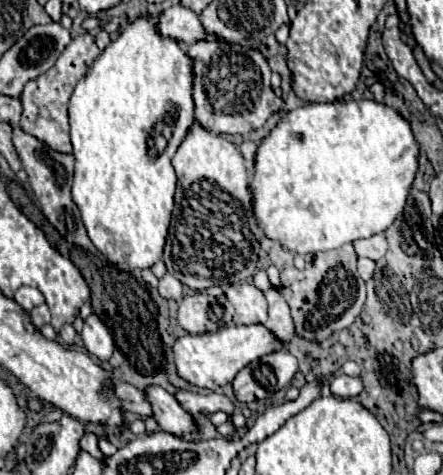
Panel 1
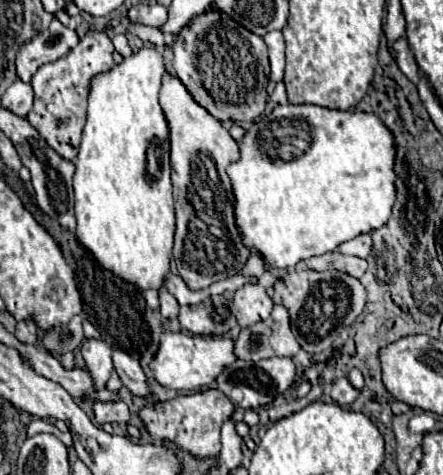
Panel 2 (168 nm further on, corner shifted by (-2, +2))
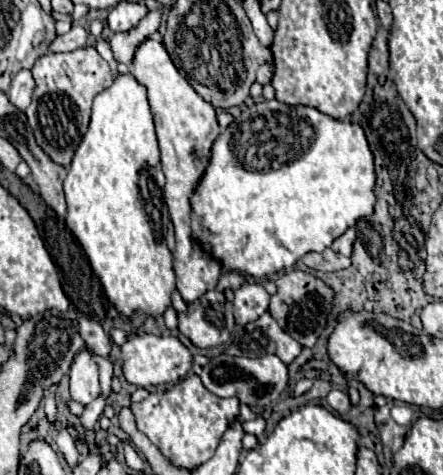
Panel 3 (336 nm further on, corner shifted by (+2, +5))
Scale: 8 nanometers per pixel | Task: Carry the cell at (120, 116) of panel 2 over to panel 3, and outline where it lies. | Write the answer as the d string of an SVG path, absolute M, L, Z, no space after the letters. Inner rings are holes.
M123 74L113 82L113 86L97 94L89 130L83 136L81 146L75 150L63 190L67 198L67 228L83 246L83 252L103 286L107 300L125 320L131 320L135 312L143 312L147 318L163 316L163 312L171 306L175 272L171 264L173 256L165 240L169 212L161 198L163 186L165 176L161 172L159 146L147 92L131 74Z

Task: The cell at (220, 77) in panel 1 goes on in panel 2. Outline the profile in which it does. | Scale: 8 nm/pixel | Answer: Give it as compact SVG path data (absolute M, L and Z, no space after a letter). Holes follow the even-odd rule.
M223 13L197 15L181 29L173 47L173 69L191 97L219 121L257 121L267 105L269 59L263 37L253 35Z

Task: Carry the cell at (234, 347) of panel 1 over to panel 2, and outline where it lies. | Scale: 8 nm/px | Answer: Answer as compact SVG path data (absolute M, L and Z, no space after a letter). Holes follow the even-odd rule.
M165 331L161 335L159 351L151 363L151 371L163 387L193 391L203 385L211 385L221 375L221 369L225 369L225 365L233 365L233 361L237 361L233 345L235 341L227 335L191 335Z

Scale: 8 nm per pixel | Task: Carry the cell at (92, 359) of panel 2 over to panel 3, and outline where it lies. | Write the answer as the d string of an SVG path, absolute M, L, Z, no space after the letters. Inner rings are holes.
M81 350L71 364L71 398L83 406L99 396L99 370L87 350Z

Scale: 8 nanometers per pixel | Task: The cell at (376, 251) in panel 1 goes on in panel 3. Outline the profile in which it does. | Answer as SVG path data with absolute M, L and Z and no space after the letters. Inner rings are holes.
M349 228L345 234L341 234L341 236L331 244L331 248L333 248L335 252L343 254L343 256L351 256L351 252L353 252L353 242L355 242L355 230Z

